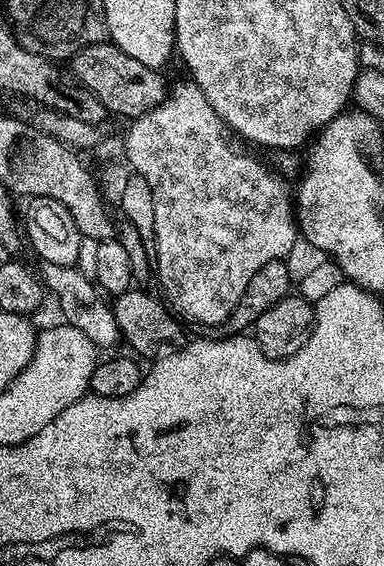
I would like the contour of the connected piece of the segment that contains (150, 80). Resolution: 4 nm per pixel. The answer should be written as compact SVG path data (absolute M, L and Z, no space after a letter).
M99 40L84 49L77 51L70 59L72 74L81 82L83 89L93 94L107 110L109 115L121 114L127 120L135 120L140 115L150 112L166 96L164 78L159 69L147 66L126 56L122 48L112 45L111 41Z

